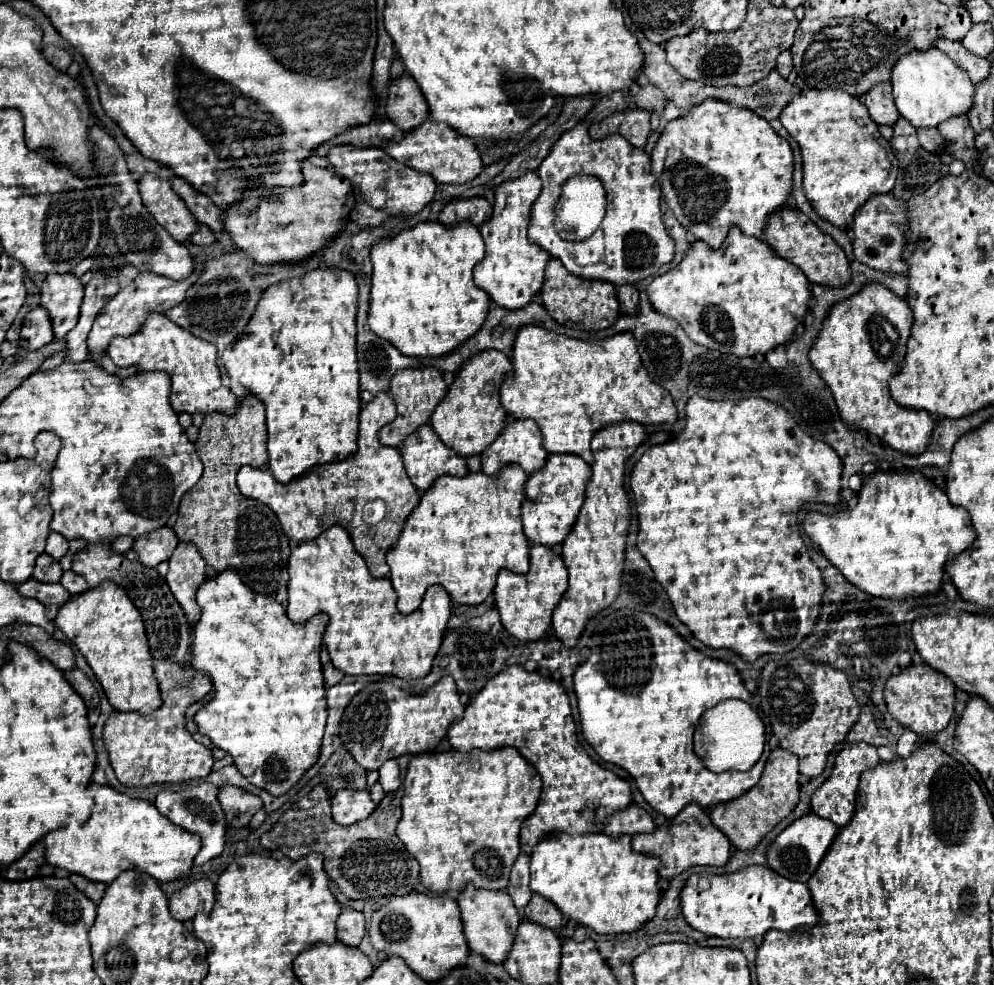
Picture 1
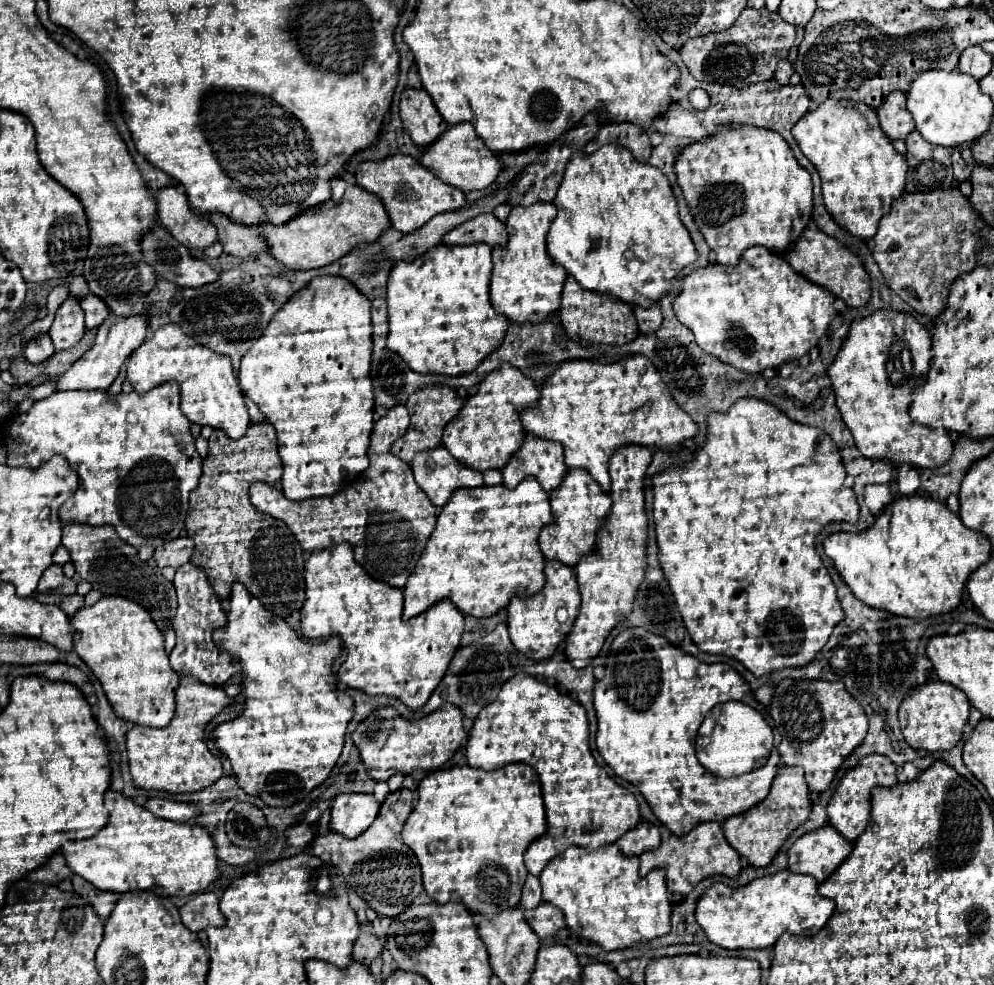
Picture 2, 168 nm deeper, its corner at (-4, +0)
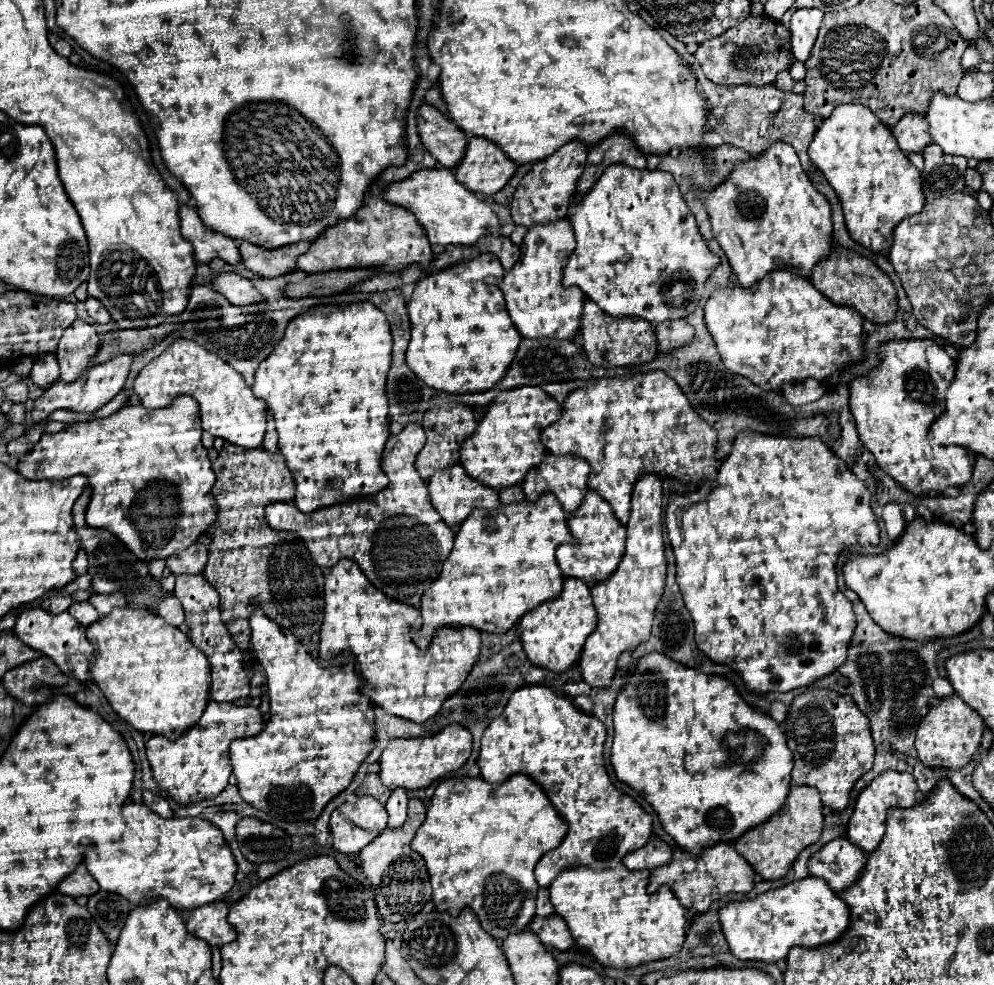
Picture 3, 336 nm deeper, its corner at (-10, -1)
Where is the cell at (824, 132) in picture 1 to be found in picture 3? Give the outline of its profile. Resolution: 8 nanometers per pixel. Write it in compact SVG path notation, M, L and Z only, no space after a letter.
M840 104L834 108L834 112L822 120L820 128L814 132L814 138L808 146L808 156L816 164L816 168L826 176L830 186L836 190L844 218L846 228L858 244L872 252L888 252L892 230L894 226L904 218L918 214L924 204L924 194L920 186L920 172L912 166L912 162L902 154L898 148L890 128L886 128L870 108L862 104Z

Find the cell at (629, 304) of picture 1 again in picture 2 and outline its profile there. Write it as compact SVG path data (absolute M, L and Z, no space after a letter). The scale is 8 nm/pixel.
M652 305L648 309L634 307L634 317L636 317L638 327L644 335L650 335L652 331L658 331L660 325L662 325L662 313L660 313L658 305Z

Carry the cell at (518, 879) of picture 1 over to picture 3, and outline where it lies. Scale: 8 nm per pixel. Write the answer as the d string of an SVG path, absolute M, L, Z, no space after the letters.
M546 888L538 890L538 896L536 896L536 914L538 916L550 916L550 914L554 914L554 908L550 904L550 896L548 896Z

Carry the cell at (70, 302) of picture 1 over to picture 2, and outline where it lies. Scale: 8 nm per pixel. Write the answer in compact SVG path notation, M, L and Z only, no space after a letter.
M68 297L60 309L56 311L54 323L48 331L54 349L56 351L64 351L70 349L72 345L76 345L86 333L86 325L84 325L84 311L78 303L76 297Z

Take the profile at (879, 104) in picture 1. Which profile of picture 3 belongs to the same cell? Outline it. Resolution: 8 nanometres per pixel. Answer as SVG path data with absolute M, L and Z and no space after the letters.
M916 112L904 114L898 120L898 124L892 128L892 134L894 134L894 138L904 154L922 152L922 148L932 142L926 118L922 114L916 114Z

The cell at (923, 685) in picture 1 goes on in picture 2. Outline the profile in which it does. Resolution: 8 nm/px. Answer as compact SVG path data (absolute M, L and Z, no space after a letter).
M938 679L928 681L926 685L918 685L904 699L898 713L906 743L912 749L924 749L928 753L950 751L962 739L962 731L964 731L964 725L968 723L968 715L970 715L968 697L954 685L942 683Z

